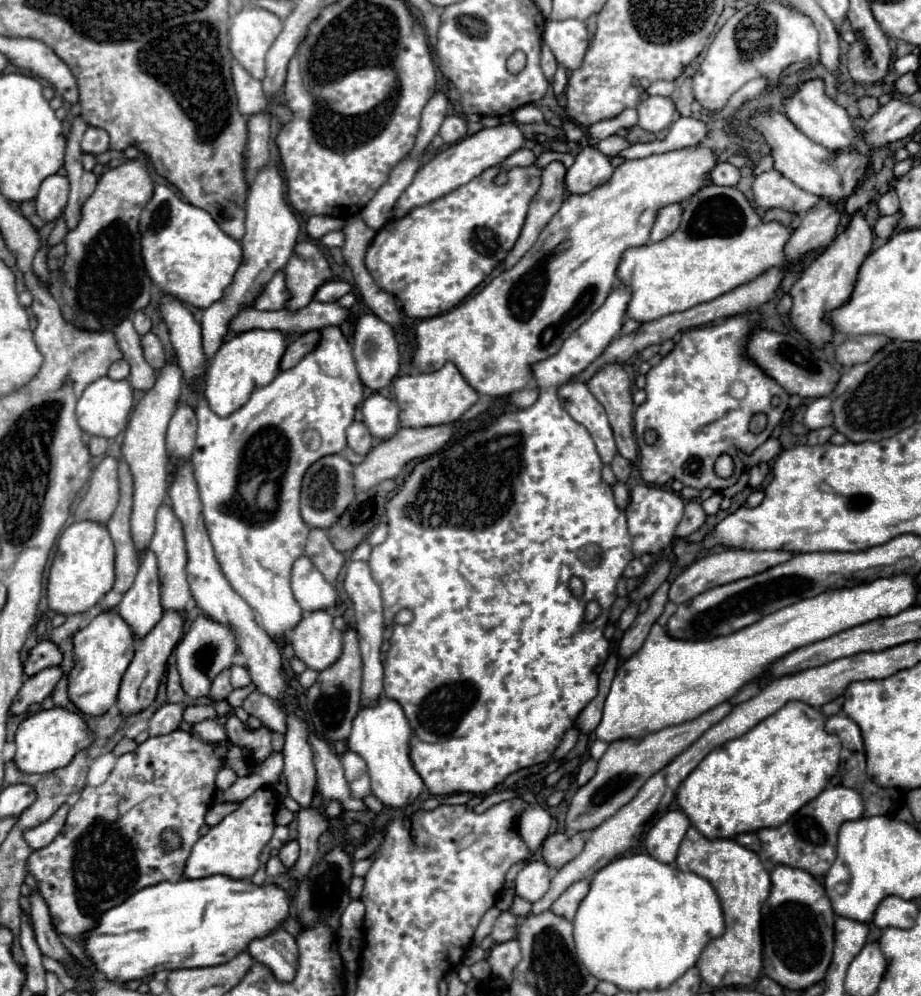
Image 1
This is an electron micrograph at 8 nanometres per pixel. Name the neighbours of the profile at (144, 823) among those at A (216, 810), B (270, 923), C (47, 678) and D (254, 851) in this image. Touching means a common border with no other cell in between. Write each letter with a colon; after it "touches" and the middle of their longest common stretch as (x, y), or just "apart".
A: touches (207, 811)
B: touches (125, 900)
C: apart
D: touches (188, 856)

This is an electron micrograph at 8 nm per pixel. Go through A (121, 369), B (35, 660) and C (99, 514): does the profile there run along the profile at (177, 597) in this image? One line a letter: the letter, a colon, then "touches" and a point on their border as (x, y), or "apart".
A: apart
B: apart
C: apart

